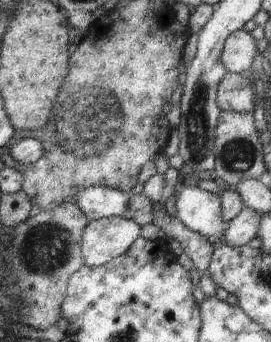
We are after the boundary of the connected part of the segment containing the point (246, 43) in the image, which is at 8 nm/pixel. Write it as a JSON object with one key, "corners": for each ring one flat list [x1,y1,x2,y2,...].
{"corners":[[243,29,228,34,223,43,221,57,224,72,227,74,240,74,251,67,255,55,255,43]]}

